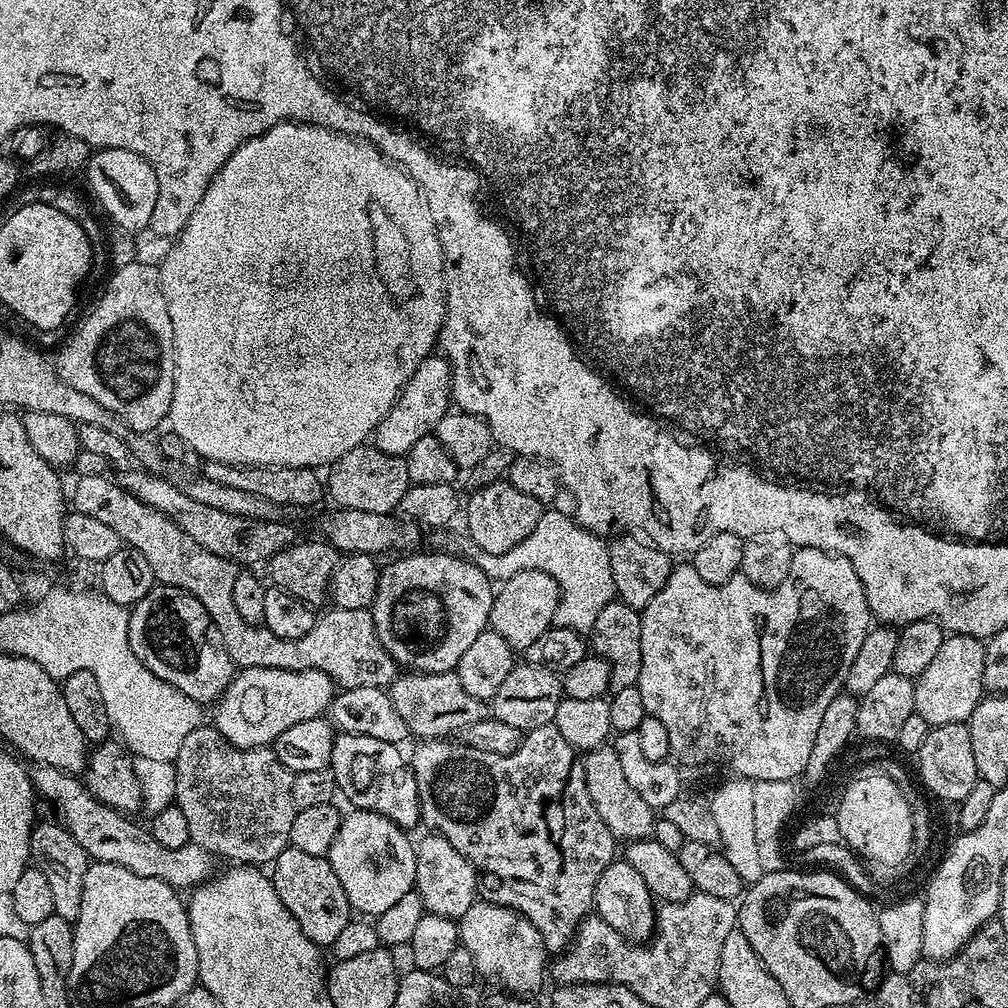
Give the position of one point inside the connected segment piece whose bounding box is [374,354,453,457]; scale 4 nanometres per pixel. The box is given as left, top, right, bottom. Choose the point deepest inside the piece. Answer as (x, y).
(426, 398)

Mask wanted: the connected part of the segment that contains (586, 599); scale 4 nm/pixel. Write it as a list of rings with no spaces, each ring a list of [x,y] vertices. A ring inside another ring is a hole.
[[[545,510],[538,518],[538,526],[518,546],[506,550],[506,554],[486,554],[471,540],[461,539],[459,551],[473,564],[477,564],[489,580],[503,582],[522,570],[542,570],[560,583],[560,605],[555,623],[581,634],[591,633],[594,618],[602,614],[602,606],[617,599],[616,583],[608,544],[577,524],[571,515]],[[464,551],[464,552],[463,552]]]

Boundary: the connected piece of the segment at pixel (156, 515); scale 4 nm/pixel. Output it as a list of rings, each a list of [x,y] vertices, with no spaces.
[[[107,475],[80,476],[77,479],[76,489],[73,492],[71,489],[70,492],[71,507],[82,514],[90,514],[90,518],[98,518],[98,522],[110,526],[110,530],[114,530],[114,534],[118,534],[127,547],[138,550],[138,554],[142,554],[142,558],[150,562],[150,570],[154,570],[156,584],[174,586],[194,594],[194,598],[198,598],[198,602],[206,606],[206,614],[210,614],[215,635],[220,635],[219,647],[231,658],[237,669],[318,670],[330,677],[341,689],[354,686],[374,686],[387,689],[388,685],[396,679],[398,666],[392,661],[390,654],[386,654],[382,642],[378,642],[378,634],[374,630],[374,622],[369,609],[346,610],[333,607],[332,612],[326,613],[325,616],[321,615],[317,619],[310,634],[302,634],[302,638],[297,640],[278,638],[278,634],[274,634],[268,628],[246,622],[238,615],[238,610],[234,606],[234,578],[238,571],[237,565],[230,560],[224,560],[218,554],[210,554],[210,550],[202,550],[202,546],[198,546],[198,542],[194,542],[190,534],[174,526],[170,518],[146,506],[146,502],[138,502],[138,498],[124,491],[115,479],[108,479]]]

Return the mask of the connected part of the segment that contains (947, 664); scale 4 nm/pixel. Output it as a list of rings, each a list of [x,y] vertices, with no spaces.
[[[945,635],[942,650],[934,657],[934,662],[922,670],[920,676],[915,677],[914,702],[916,703],[915,715],[926,718],[929,726],[938,724],[962,724],[974,714],[978,702],[985,695],[984,687],[984,646],[983,639],[974,636]]]

